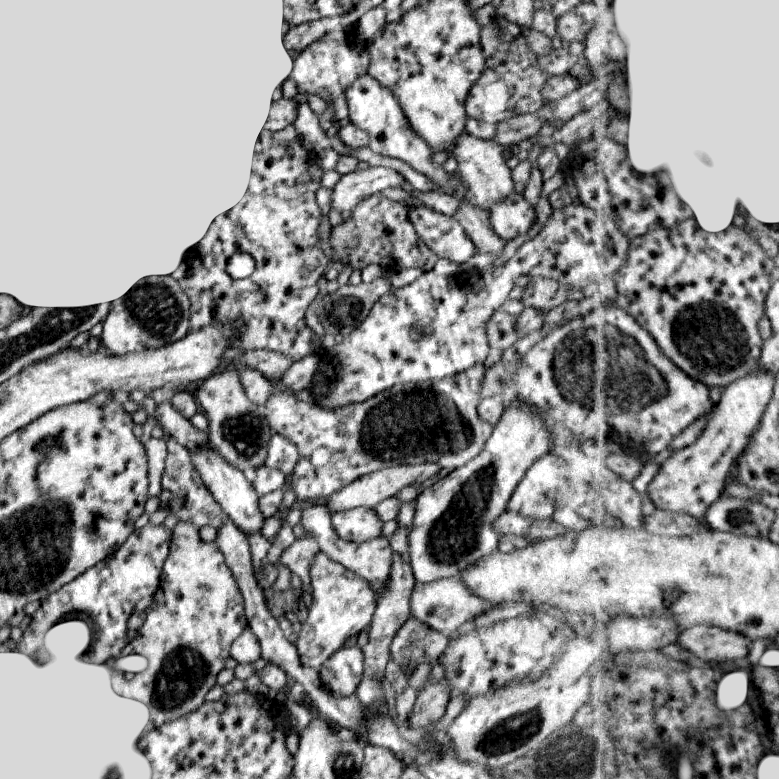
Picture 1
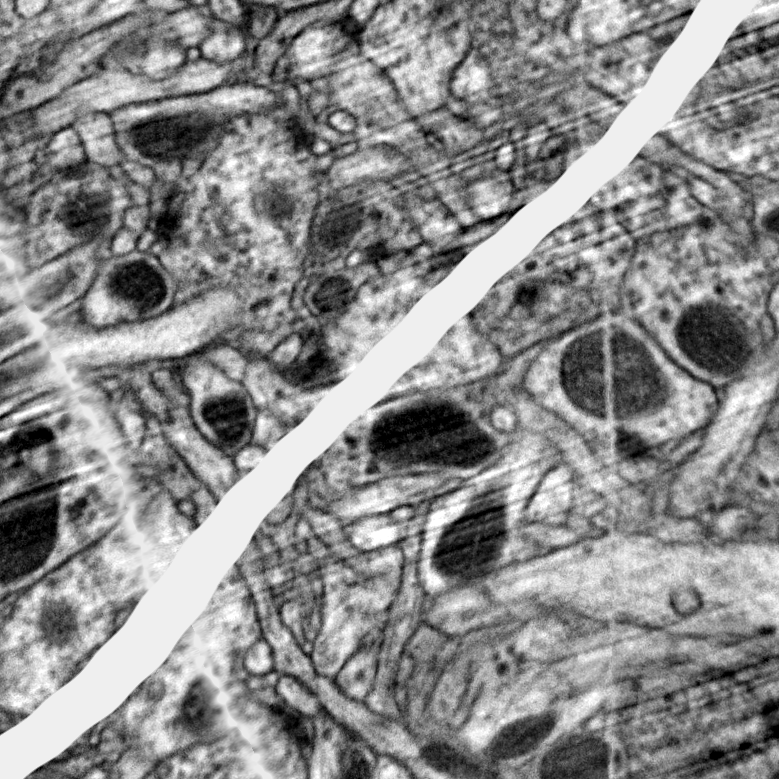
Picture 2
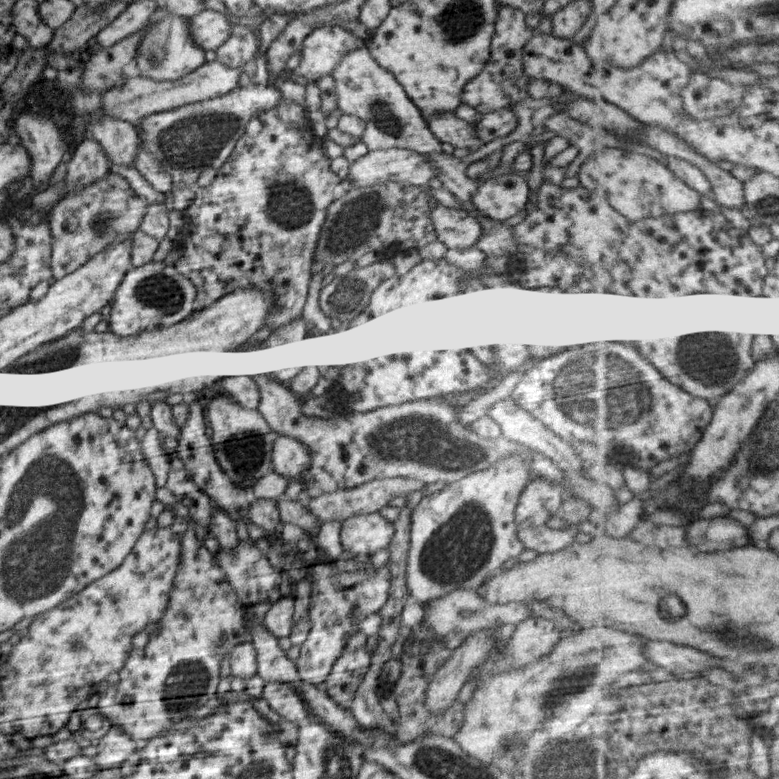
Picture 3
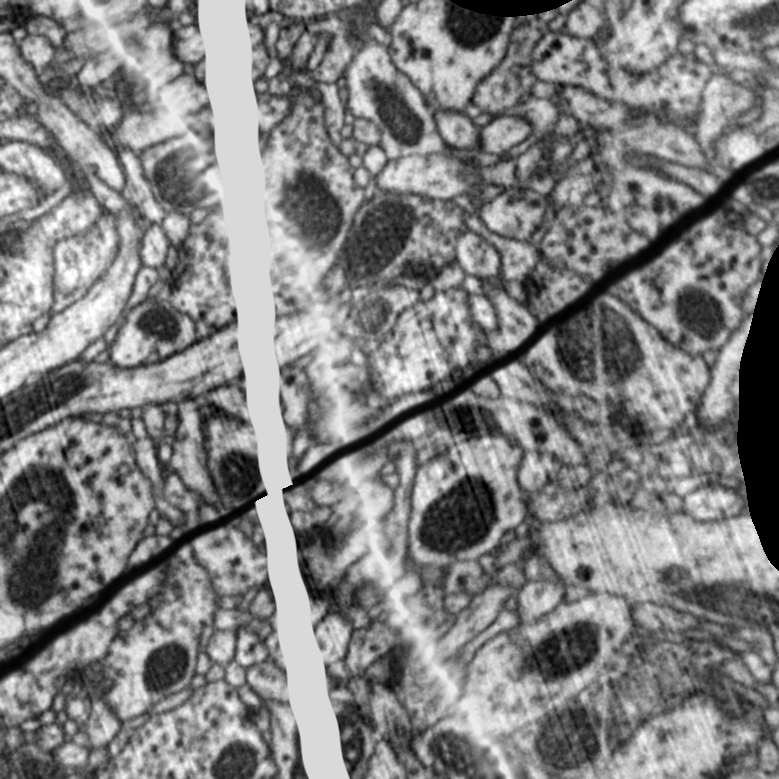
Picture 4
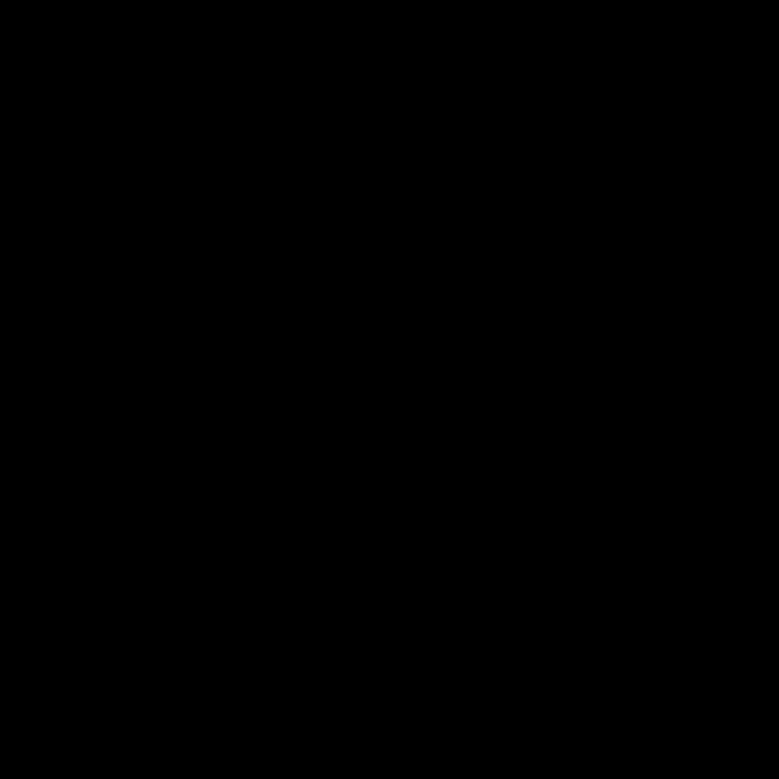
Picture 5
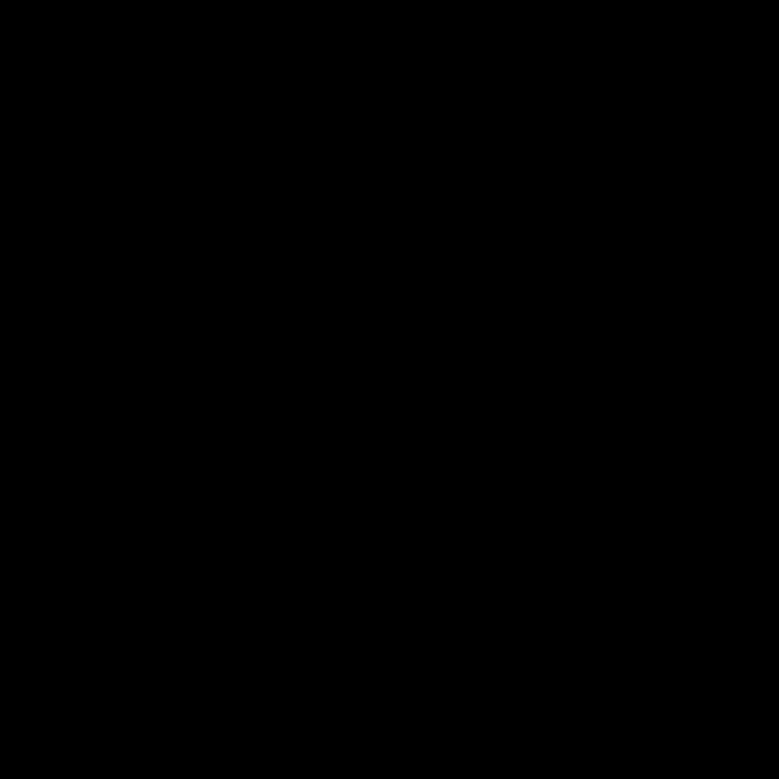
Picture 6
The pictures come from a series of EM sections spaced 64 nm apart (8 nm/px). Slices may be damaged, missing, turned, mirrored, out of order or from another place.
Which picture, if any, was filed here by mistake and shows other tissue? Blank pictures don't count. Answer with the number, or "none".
none

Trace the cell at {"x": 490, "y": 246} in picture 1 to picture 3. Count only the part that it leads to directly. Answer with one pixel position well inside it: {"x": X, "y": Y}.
{"x": 366, "y": 90}

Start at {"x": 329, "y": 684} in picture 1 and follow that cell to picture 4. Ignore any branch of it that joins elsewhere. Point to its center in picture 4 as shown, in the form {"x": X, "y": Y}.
{"x": 369, "y": 643}

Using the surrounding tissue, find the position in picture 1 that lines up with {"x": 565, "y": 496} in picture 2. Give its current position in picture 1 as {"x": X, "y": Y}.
{"x": 552, "y": 487}

